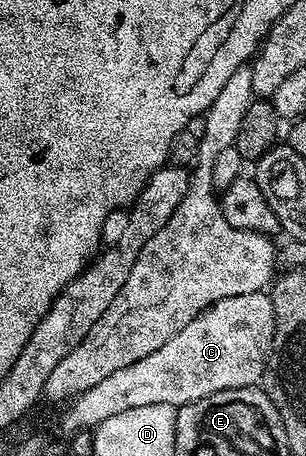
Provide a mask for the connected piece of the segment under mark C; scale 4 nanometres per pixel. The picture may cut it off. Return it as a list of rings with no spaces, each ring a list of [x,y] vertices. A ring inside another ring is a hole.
[[[266,292],[229,295],[201,311],[193,323],[181,327],[153,355],[113,371],[113,375],[74,397],[64,408],[68,409],[59,421],[59,433],[63,439],[70,439],[83,430],[94,430],[105,419],[121,415],[121,411],[133,411],[133,407],[149,407],[153,403],[178,407],[217,395],[217,391],[258,386],[271,353],[274,330],[275,308]]]

